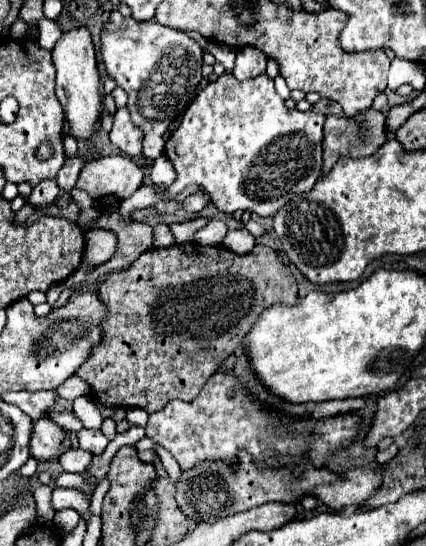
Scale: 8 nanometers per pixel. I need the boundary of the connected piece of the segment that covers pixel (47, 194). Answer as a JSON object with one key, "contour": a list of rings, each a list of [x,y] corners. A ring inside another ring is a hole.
{"contour":[[[44,180],[32,190],[28,202],[34,204],[34,206],[50,206],[50,204],[56,202],[58,192],[60,192],[60,188],[58,188],[58,184],[54,180]]]}

